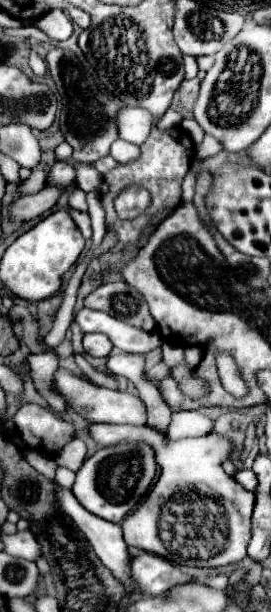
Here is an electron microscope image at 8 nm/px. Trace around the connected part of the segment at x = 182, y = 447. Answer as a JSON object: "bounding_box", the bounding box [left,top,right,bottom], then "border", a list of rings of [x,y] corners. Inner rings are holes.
{"bounding_box":[89,424,255,568],"border":[[[89,424],[89,434],[99,446],[115,446],[119,442],[149,444],[161,468],[145,502],[121,520],[127,546],[159,554],[175,564],[197,568],[217,568],[245,558],[251,540],[255,494],[229,478],[223,470],[223,462],[233,452],[229,438],[209,432],[199,438],[169,440],[147,424]]]}

